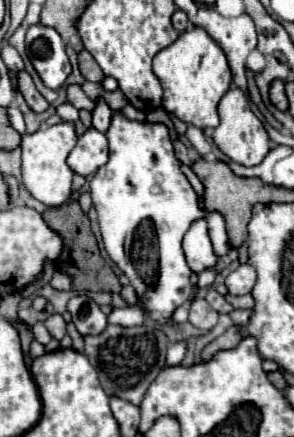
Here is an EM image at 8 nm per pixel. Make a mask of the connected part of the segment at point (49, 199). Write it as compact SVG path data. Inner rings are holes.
M60 123L48 129L38 129L36 133L22 137L22 167L20 167L22 185L34 199L38 199L40 203L48 207L64 205L72 193L74 173L66 165L66 157L74 149L76 139L78 137L74 133L74 125L70 123Z

